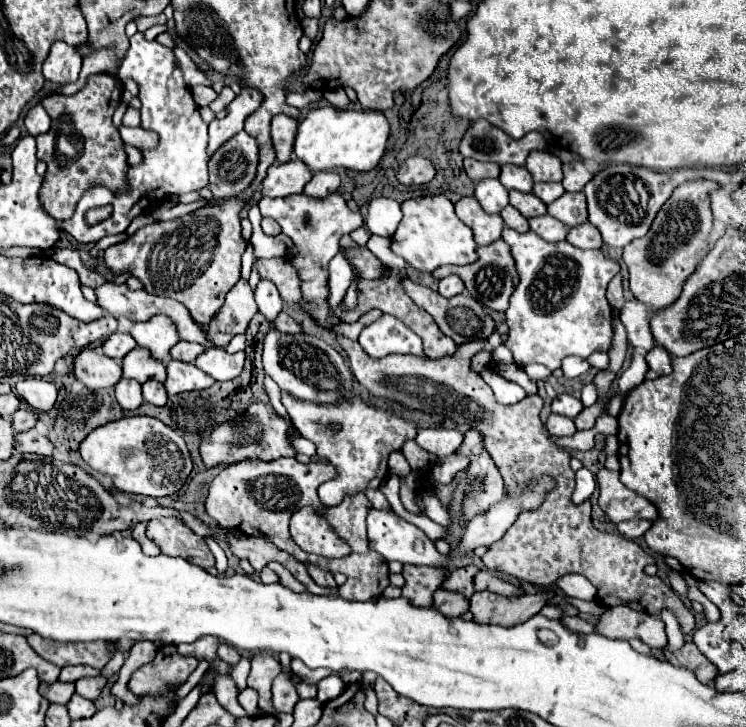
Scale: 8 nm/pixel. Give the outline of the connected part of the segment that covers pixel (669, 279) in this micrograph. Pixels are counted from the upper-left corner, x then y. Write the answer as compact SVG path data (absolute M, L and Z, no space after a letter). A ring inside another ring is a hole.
M705 178L689 180L677 186L665 208L661 208L661 212L655 216L647 236L633 240L623 248L623 260L629 268L631 292L637 300L649 304L651 312L659 312L671 306L679 298L689 274L695 272L701 260L701 250L705 248L713 226L709 194L717 188L717 182Z

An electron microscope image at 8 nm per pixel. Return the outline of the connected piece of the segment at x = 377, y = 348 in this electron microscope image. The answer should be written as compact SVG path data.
M383 314L371 326L365 326L359 344L369 356L387 356L387 354L417 354L423 356L421 338L411 332L401 320Z

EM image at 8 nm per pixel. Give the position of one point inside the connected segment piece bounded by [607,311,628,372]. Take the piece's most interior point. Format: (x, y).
(617, 354)

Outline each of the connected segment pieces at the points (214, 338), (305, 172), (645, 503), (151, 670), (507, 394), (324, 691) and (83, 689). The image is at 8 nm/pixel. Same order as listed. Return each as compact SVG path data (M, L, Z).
M239 280L231 292L225 296L225 304L217 310L209 324L199 324L199 328L207 334L207 340L225 348L233 336L243 334L249 326L249 320L257 312L257 304L253 300L253 290L247 280Z
M301 160L273 164L267 172L267 178L263 180L263 196L285 198L285 196L301 194L311 178L313 172Z
M601 468L597 472L597 482L599 482L599 492L601 492L599 506L613 522L631 520L631 518L645 518L645 520L659 518L659 512L653 502L629 490L619 480L619 470Z
M161 646L153 662L141 666L129 680L129 690L135 696L157 694L167 684L183 684L197 668L197 658L181 656L175 646Z
M495 370L483 372L483 380L491 386L491 390L493 390L493 394L495 394L499 404L517 404L517 402L521 402L527 396L521 386L517 386L515 382L505 380Z
M331 674L331 676L323 678L323 680L319 680L317 688L319 688L317 700L319 700L321 704L325 704L325 702L329 702L329 700L333 700L333 698L341 696L341 694L343 694L343 690L347 688L347 684L345 684L337 674Z
M93 676L93 678L83 678L83 680L77 680L75 686L77 686L77 694L89 698L89 700L97 700L101 690L105 688L107 684L107 678L105 676Z

